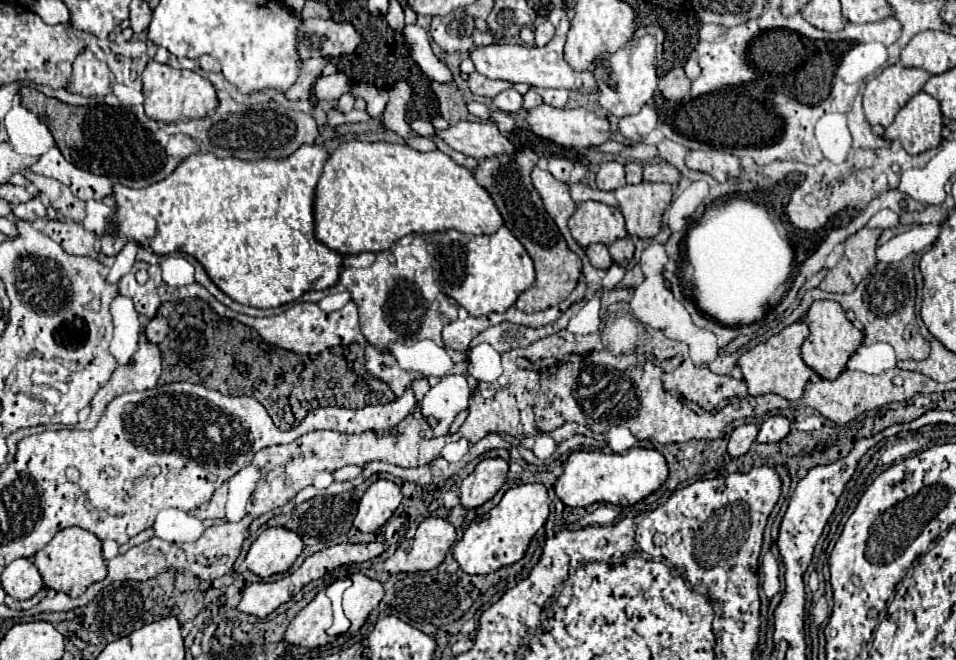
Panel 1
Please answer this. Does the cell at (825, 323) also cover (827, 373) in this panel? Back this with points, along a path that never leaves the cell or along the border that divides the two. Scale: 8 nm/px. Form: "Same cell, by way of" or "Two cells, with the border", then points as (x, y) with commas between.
Same cell, by way of (826, 349)

